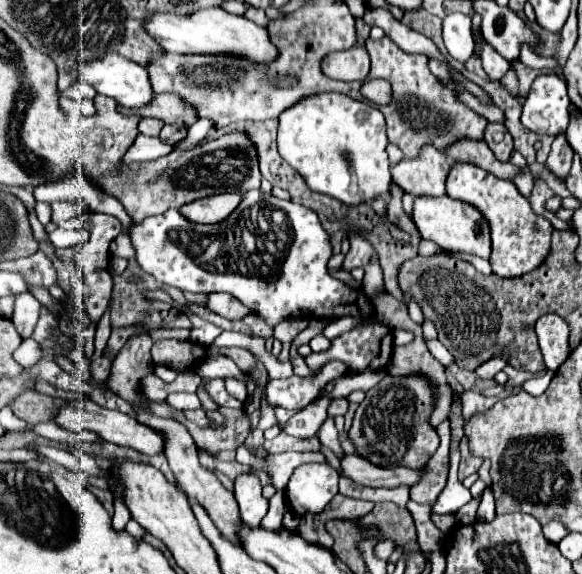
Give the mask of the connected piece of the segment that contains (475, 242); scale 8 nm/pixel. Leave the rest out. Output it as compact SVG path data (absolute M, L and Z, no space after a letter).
M419 195L415 197L411 219L423 239L429 239L449 251L473 253L483 259L489 259L489 253L491 253L489 221L481 215L479 209L473 209L473 205L459 199L451 199L449 195L441 195L441 197Z

